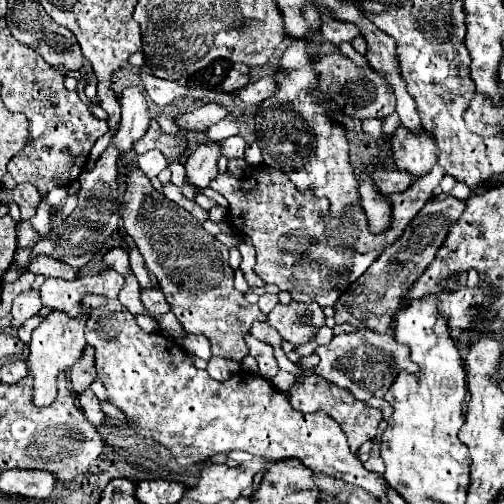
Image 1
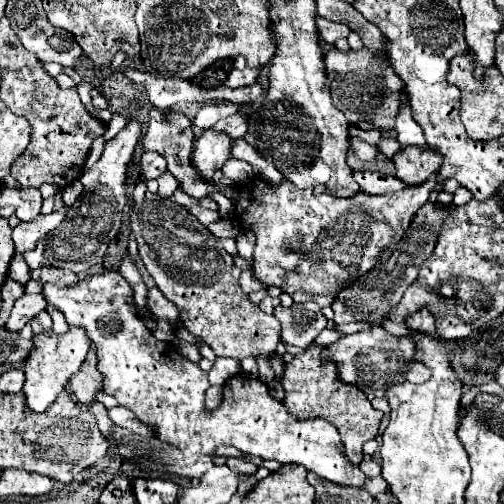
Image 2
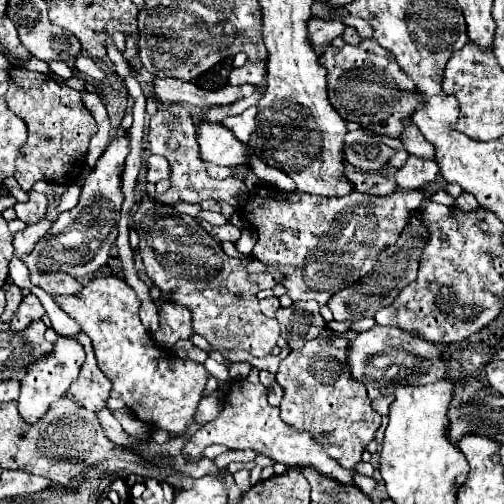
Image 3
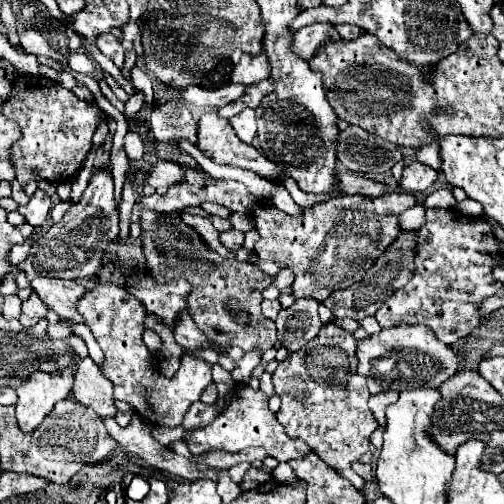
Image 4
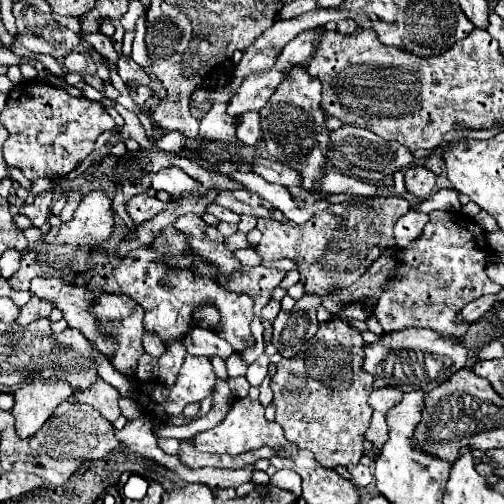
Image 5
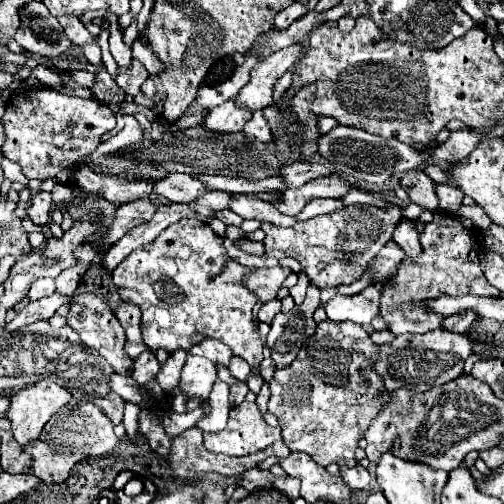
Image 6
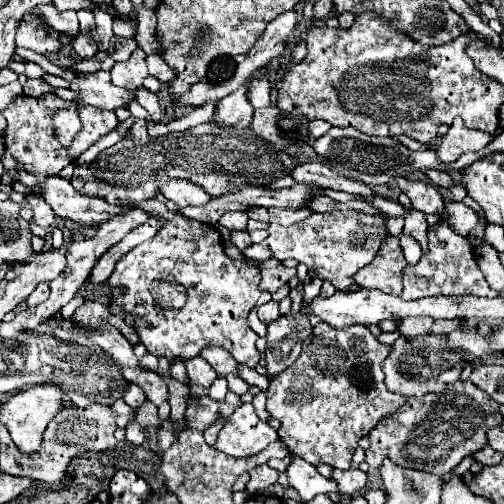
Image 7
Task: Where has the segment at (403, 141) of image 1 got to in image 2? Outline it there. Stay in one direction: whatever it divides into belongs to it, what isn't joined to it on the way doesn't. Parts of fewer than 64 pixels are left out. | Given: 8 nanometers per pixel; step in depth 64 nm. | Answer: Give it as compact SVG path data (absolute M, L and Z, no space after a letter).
M402 146L392 160L396 176L406 184L422 184L440 168L440 156L432 150L432 146Z

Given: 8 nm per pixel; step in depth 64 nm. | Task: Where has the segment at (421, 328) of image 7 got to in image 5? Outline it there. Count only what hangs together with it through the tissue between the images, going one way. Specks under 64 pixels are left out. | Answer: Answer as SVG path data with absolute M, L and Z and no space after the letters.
M430 212L430 222L412 242L412 248L400 254L404 264L396 274L398 282L390 282L388 290L382 292L374 308L376 320L384 332L418 326L430 328L444 338L464 336L472 324L462 320L462 308L484 294L498 292L498 286L486 274L490 256L492 250L486 242L486 230L474 220L466 220L460 212Z

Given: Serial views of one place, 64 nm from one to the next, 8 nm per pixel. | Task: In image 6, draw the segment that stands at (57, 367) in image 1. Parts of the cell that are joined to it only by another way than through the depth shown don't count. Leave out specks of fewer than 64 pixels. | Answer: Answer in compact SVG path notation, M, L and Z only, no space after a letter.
M38 380L36 384L18 390L10 398L10 408L6 412L12 422L14 438L20 444L36 440L50 416L68 404L70 398L72 394L52 380Z

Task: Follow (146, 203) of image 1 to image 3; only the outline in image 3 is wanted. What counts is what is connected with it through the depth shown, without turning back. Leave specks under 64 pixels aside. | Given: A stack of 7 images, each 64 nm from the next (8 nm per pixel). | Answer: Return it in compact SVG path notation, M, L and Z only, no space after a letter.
M144 192L132 220L140 236L138 254L150 280L164 296L192 312L192 328L196 334L220 350L240 348L254 356L272 354L280 338L278 320L266 318L260 312L259 300L256 300L258 288L246 282L246 268L236 258L230 258L220 242L198 226L196 218L180 214L174 206L160 204Z

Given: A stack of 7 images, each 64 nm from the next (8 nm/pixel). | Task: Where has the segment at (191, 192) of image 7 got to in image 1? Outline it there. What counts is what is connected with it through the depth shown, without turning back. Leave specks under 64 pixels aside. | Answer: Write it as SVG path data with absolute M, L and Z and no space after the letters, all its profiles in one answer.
M156 150L140 154L138 156L138 164L140 164L140 168L144 168L144 174L148 174L148 178L158 176L168 166L166 156L162 152L156 152Z

